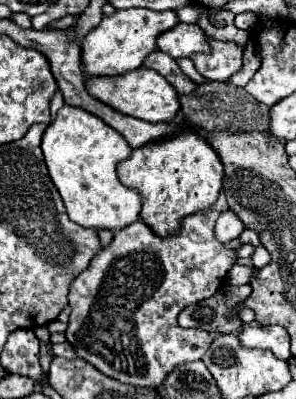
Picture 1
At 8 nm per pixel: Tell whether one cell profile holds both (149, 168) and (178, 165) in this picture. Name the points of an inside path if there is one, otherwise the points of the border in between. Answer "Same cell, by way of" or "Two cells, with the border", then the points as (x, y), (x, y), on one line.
Same cell, by way of (157, 175), (168, 167)

